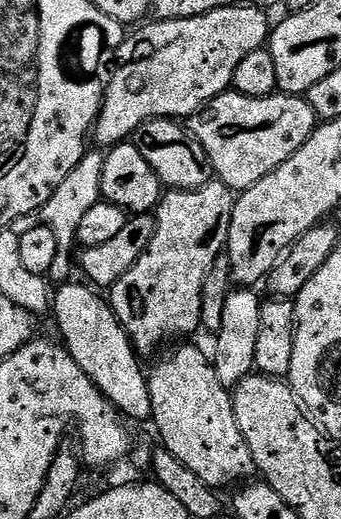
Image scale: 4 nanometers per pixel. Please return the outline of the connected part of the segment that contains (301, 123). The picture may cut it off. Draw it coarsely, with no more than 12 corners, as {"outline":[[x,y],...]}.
{"outline":[[219,94],[189,119],[214,177],[245,191],[316,125],[306,97]]}

